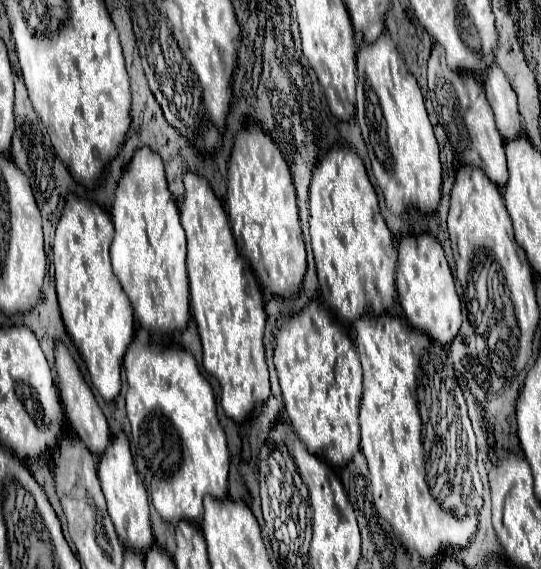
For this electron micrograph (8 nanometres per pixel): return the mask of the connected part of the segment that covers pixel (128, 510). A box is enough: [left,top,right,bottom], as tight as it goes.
[99,432,153,550]

